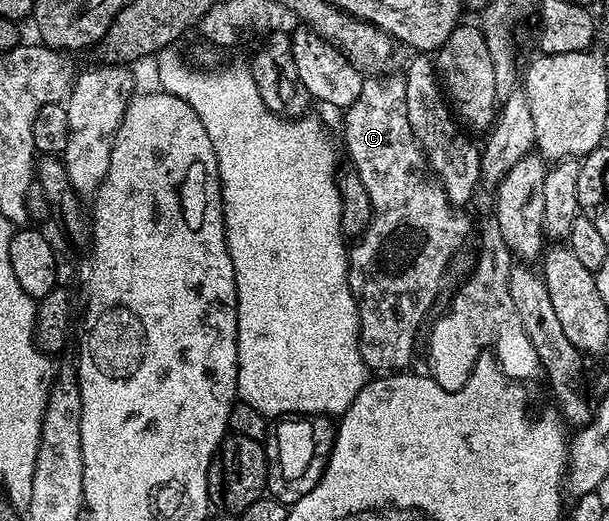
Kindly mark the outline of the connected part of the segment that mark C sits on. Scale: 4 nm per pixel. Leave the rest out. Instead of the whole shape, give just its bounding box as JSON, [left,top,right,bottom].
[342,72,470,372]

